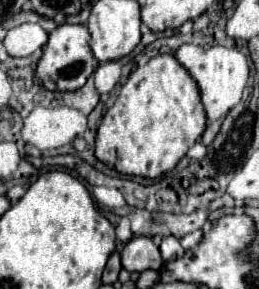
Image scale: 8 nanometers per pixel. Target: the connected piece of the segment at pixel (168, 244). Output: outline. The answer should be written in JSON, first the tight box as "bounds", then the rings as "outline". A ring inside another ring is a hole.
{"bounds":[161,236,185,262],"outline":[[[167,236],[167,238],[163,238],[163,242],[161,242],[161,256],[163,256],[165,262],[181,258],[183,252],[185,252],[185,250],[181,248],[181,244],[179,244],[179,240],[177,240],[175,236]]]}

